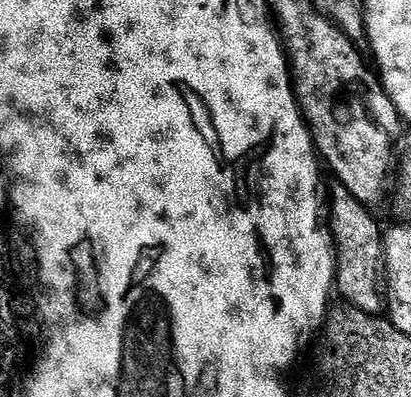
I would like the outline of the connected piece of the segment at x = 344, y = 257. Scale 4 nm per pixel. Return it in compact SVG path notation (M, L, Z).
M334 183L333 201L328 201L327 208L333 211L333 217L328 217L327 228L333 234L333 246L337 254L337 271L335 273L335 292L341 295L340 299L346 304L355 306L363 310L367 316L380 317L387 308L387 296L383 291L383 281L386 279L385 274L385 242L383 239L383 228L377 225L377 220L372 216L370 209L366 205L353 197L351 190L347 186Z

